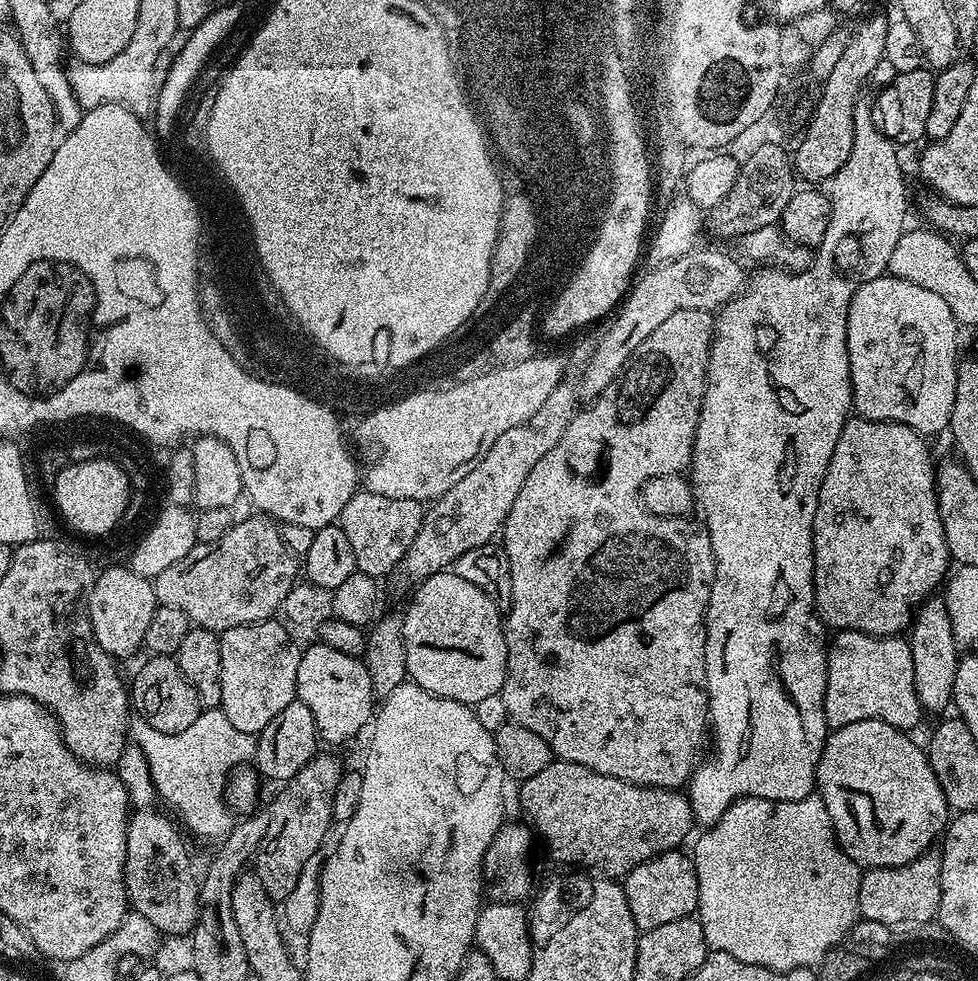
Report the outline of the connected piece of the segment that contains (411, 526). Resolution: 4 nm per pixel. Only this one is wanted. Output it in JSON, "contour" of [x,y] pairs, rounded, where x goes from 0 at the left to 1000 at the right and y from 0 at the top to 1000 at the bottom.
{"contour":[[[375,499],[364,501],[358,512],[354,512],[346,533],[362,560],[365,580],[385,589],[403,583],[415,561],[419,561],[419,552],[423,552],[423,544],[427,544],[431,536],[435,521],[435,515],[428,510],[395,508]]]}

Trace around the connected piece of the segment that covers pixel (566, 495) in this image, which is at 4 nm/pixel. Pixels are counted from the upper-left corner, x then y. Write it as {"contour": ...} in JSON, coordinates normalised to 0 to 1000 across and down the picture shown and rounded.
{"contour":[[[716,314],[693,316],[685,320],[685,324],[681,324],[681,328],[673,332],[673,336],[669,336],[669,340],[665,340],[661,348],[649,355],[628,389],[605,411],[590,419],[585,425],[583,434],[579,434],[571,455],[566,455],[566,459],[550,467],[550,472],[546,474],[546,479],[542,479],[538,491],[534,491],[534,499],[530,499],[530,508],[526,508],[526,516],[521,516],[513,539],[513,547],[515,546],[513,558],[521,573],[524,613],[513,632],[519,664],[519,686],[509,707],[517,720],[520,731],[538,744],[546,744],[547,748],[556,752],[567,774],[594,779],[611,789],[620,789],[624,793],[636,793],[645,799],[654,799],[657,803],[698,804],[713,778],[712,766],[716,762],[716,753],[722,750],[722,743],[726,738],[720,668],[722,667],[724,615],[732,587],[726,587],[726,575],[716,573],[716,577],[710,575],[712,579],[708,583],[712,587],[706,589],[708,591],[703,597],[706,601],[701,601],[701,597],[699,601],[687,601],[687,587],[683,587],[683,591],[681,587],[677,587],[679,585],[677,573],[683,569],[683,563],[671,559],[673,557],[671,546],[687,546],[687,555],[728,554],[723,541],[716,536],[711,538],[706,532],[707,529],[693,526],[668,527],[654,514],[653,499],[665,487],[692,484],[707,472],[709,446],[713,427],[716,425],[717,410],[720,408],[729,333],[729,319],[719,318]]]}

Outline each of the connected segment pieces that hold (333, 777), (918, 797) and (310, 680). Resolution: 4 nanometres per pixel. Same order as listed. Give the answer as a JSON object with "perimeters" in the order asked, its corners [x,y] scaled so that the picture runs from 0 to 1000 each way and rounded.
{"perimeters":[[[[328,766],[320,771],[301,793],[289,800],[290,803],[276,820],[276,842],[272,842],[272,854],[264,862],[260,874],[260,888],[268,895],[272,911],[283,919],[288,919],[300,909],[308,894],[309,883],[321,870],[332,863],[331,855],[335,852],[335,843],[340,843],[339,823],[342,805],[352,792],[354,780],[344,771]]],[[[882,734],[881,736],[869,736],[869,740],[861,740],[848,745],[847,752],[843,755],[840,773],[834,782],[833,806],[840,813],[840,818],[845,818],[845,826],[849,830],[851,841],[855,847],[855,857],[859,859],[863,870],[873,880],[879,882],[880,886],[913,885],[914,883],[924,883],[926,879],[935,879],[935,875],[939,875],[956,861],[953,860],[956,856],[958,859],[959,853],[969,842],[971,825],[967,818],[967,809],[963,809],[963,801],[959,801],[959,793],[955,793],[955,785],[949,776],[949,768],[942,759],[940,762],[928,750],[931,749],[927,745],[910,740],[901,734]]],[[[322,654],[312,660],[305,675],[305,695],[303,713],[317,723],[321,731],[323,749],[335,758],[352,758],[360,754],[368,745],[377,741],[382,730],[382,706],[378,687],[367,669],[350,667],[340,659]]]]}

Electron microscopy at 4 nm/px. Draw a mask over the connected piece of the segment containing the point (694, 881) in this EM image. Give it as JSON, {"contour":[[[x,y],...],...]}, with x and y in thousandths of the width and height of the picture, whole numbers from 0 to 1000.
{"contour":[[[699,866],[678,869],[644,887],[637,894],[636,900],[640,919],[644,919],[644,932],[648,932],[648,940],[654,950],[669,948],[669,944],[677,944],[680,940],[689,940],[693,936],[709,933],[716,925],[714,915],[714,899],[718,896],[717,890],[712,890],[712,881],[699,870]]]}

